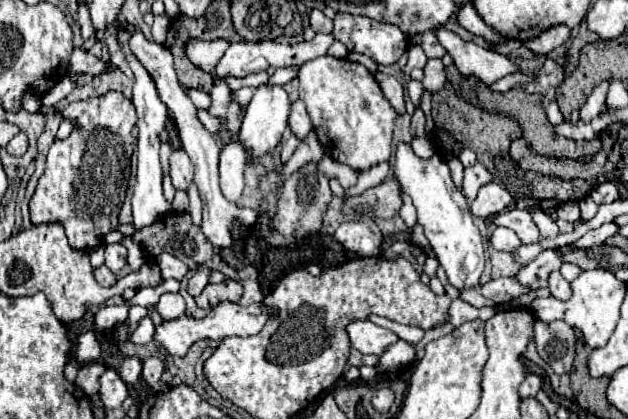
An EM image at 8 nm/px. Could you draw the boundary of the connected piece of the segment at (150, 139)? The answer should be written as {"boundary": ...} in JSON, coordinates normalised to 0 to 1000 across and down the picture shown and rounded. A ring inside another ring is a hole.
{"boundary":[[[189,64],[186,69],[186,98],[189,112],[199,131],[199,146],[205,150],[212,179],[215,179],[215,203],[212,203],[212,251],[218,260],[218,303],[221,303],[221,332],[218,332],[218,370],[221,370],[221,394],[218,394],[218,432],[212,446],[212,537],[218,547],[228,547],[234,537],[244,537],[256,513],[272,504],[272,484],[263,480],[260,470],[260,451],[256,451],[256,394],[253,394],[253,346],[256,346],[256,313],[263,308],[269,279],[263,279],[263,251],[253,236],[253,222],[247,212],[247,193],[240,193],[240,179],[234,174],[234,165],[228,165],[228,155],[221,150],[221,141],[209,126],[205,117],[205,93],[209,93],[209,74],[202,64]]]}

